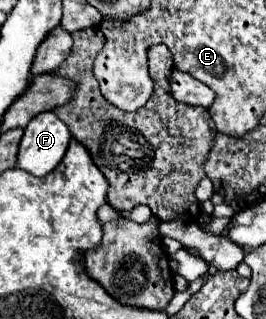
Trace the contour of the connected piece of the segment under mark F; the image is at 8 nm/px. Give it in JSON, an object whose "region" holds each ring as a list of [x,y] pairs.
{"region":[[[53,111],[39,113],[25,127],[17,165],[35,177],[45,177],[63,159],[71,133]]]}

